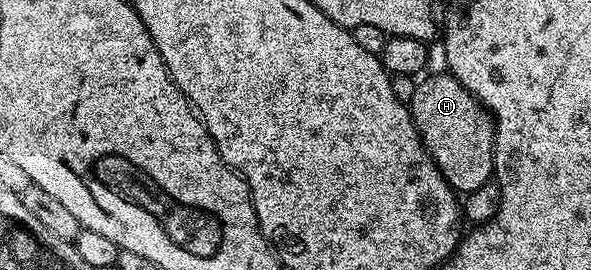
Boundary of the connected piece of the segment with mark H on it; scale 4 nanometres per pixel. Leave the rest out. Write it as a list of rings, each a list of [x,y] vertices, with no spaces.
[[[443,75],[421,79],[417,83],[410,111],[424,147],[439,166],[448,185],[457,194],[467,194],[493,179],[496,125],[493,113],[481,104],[473,92],[466,90],[466,86],[462,86],[462,82],[452,75]]]

